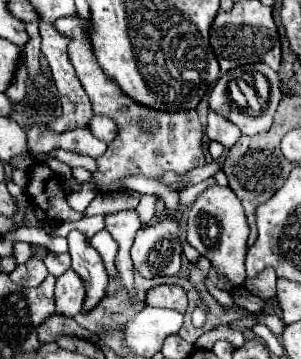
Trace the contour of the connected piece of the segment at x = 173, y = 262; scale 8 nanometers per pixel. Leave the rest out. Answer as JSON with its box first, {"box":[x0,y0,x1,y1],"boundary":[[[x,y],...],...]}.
{"box":[132,218,182,278],"boundary":[[[176,218],[158,220],[154,226],[140,228],[132,246],[132,262],[134,270],[140,272],[144,278],[156,276],[176,276],[182,266],[182,248],[180,248],[180,230]]]}

